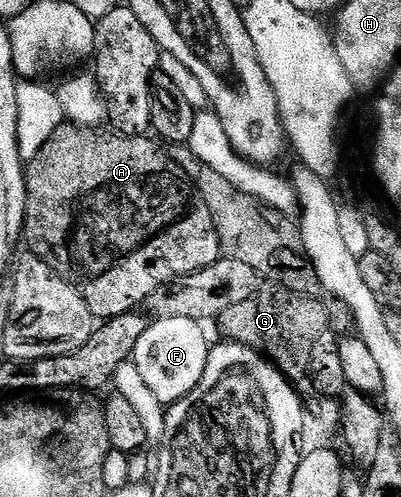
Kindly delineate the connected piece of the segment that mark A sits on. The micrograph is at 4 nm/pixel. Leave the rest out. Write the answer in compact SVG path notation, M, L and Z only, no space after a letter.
M65 123L59 125L42 143L42 151L34 155L28 162L24 171L24 179L28 182L28 198L26 199L26 245L35 256L40 257L60 277L65 278L68 284L73 285L84 297L93 318L107 319L117 317L123 313L133 312L137 307L147 302L148 296L167 281L176 277L185 277L188 273L198 271L202 267L210 267L214 262L221 260L220 240L218 231L214 227L214 219L210 219L210 207L202 199L202 195L192 185L192 180L178 167L178 163L167 152L164 153L155 145L157 142L151 136L141 135L130 137L127 133L111 131L103 133L100 127L85 127Z

